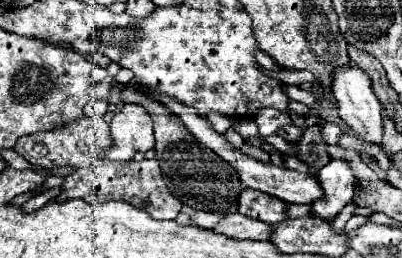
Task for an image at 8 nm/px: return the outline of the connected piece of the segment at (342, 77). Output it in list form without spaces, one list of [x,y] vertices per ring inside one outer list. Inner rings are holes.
[[[349,63],[347,67],[341,67],[335,71],[335,79],[333,79],[333,95],[337,99],[337,109],[339,109],[339,117],[353,129],[353,133],[357,137],[361,137],[363,141],[369,143],[377,143],[381,145],[383,139],[383,117],[381,117],[381,105],[373,95],[371,89],[371,81],[367,77],[365,71],[357,69],[353,63]]]

